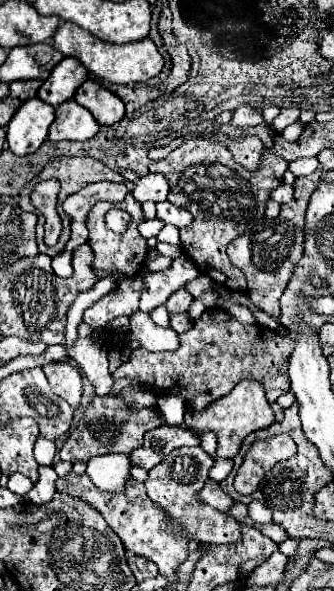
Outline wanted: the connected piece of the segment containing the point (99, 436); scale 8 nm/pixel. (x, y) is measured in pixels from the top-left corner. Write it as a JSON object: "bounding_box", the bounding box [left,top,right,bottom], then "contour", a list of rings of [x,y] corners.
{"bounding_box":[59,395,165,461],"contour":[[[117,395],[113,397],[95,397],[89,407],[85,409],[83,419],[79,421],[77,429],[67,437],[63,443],[59,455],[63,461],[89,461],[95,455],[107,455],[107,453],[131,453],[133,449],[139,449],[143,443],[143,435],[149,429],[155,429],[163,425],[165,419],[159,411],[159,407],[141,407],[133,409],[125,405],[125,401]]]}

